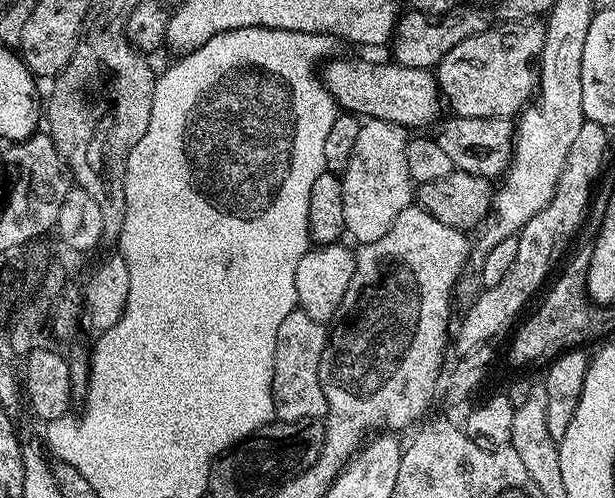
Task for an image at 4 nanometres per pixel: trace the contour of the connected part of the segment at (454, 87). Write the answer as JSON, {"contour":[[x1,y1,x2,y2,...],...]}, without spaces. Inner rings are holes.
{"contour":[[541,19,505,21,486,27,480,34,464,38,464,42,452,46,436,65,438,88,445,103,450,103,449,111,468,118,517,117,538,91,538,62,542,58,545,37,546,25]]}

